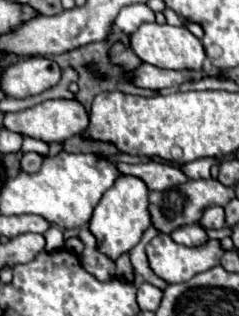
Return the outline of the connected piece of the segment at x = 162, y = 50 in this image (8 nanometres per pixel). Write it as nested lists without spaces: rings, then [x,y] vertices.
[[[144,23],[140,25],[140,29],[130,35],[130,45],[134,49],[134,53],[150,65],[162,67],[162,69],[202,69],[204,61],[206,61],[206,53],[202,47],[202,41],[198,37],[194,37],[186,27],[172,27],[172,25],[160,25],[160,23]]]

